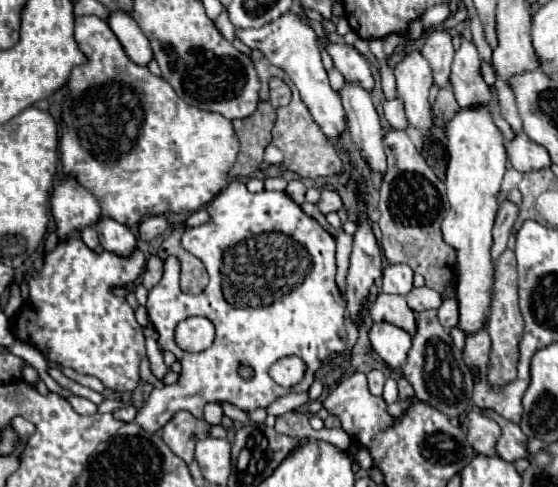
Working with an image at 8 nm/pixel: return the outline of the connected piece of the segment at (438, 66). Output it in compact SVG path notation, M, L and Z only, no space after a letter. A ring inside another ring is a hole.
M434 28L424 34L424 46L422 56L430 62L434 84L440 88L450 86L450 66L454 60L454 46L452 38L446 30Z

